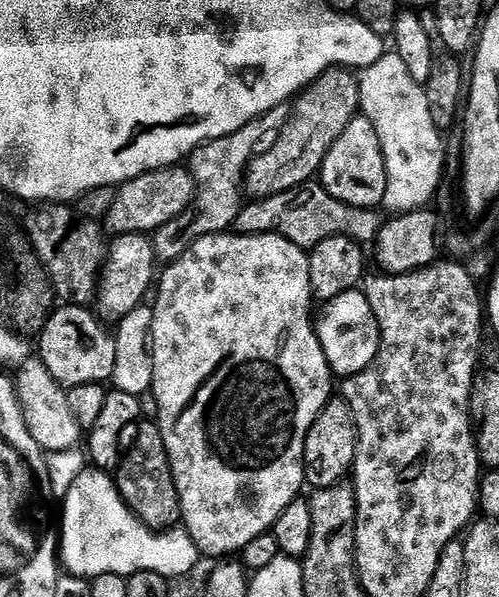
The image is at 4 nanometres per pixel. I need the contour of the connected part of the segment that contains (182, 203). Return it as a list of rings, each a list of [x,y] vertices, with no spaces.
[[[176,165],[163,167],[160,171],[150,171],[141,177],[130,179],[127,183],[122,184],[115,193],[115,200],[112,201],[111,208],[107,211],[107,227],[111,230],[110,234],[112,236],[141,235],[158,231],[169,221],[173,221],[178,215],[182,215],[184,211],[188,210],[195,198],[195,181],[186,166]]]

